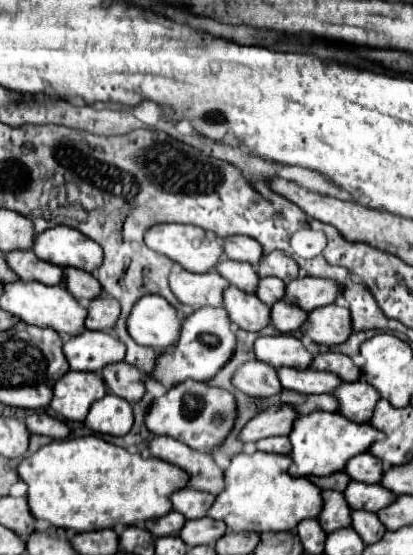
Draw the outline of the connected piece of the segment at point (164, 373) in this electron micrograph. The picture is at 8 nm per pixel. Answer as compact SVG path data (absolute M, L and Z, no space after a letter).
M198 307L194 309L194 313L184 317L178 341L166 351L158 353L150 379L162 383L166 389L172 389L186 379L208 381L226 365L226 361L234 353L234 347L236 337L226 311L222 307Z

